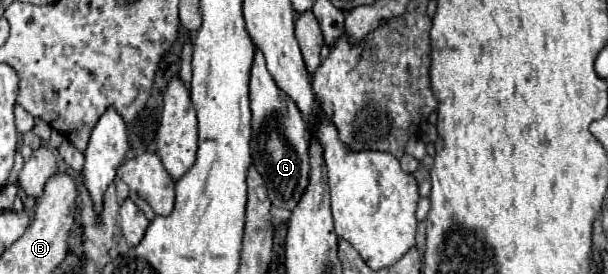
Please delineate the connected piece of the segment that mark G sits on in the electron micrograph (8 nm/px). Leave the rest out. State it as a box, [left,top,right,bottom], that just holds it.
[249,51,311,211]

